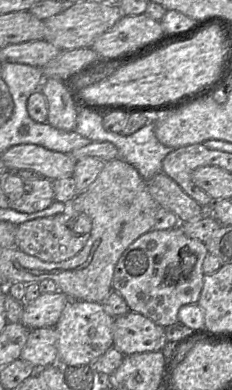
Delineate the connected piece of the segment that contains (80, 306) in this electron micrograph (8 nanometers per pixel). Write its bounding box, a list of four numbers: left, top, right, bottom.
[55,301,114,367]

